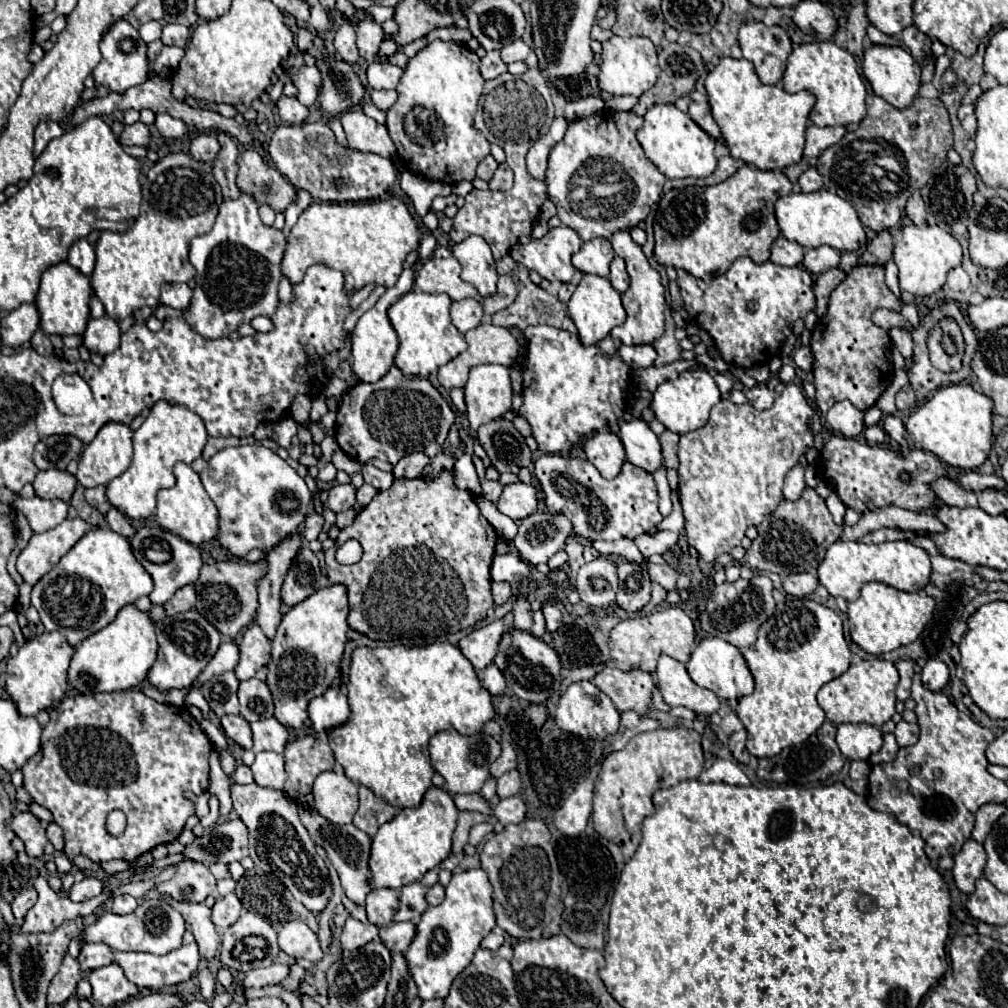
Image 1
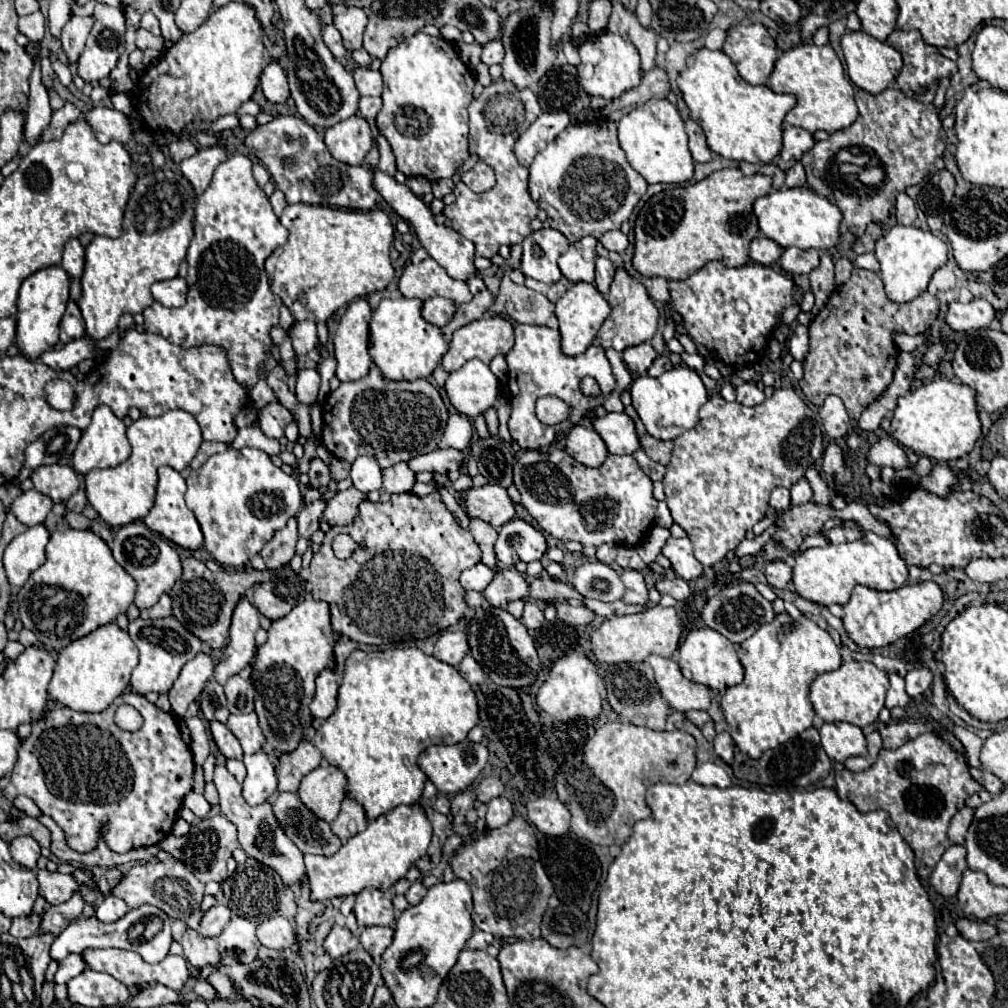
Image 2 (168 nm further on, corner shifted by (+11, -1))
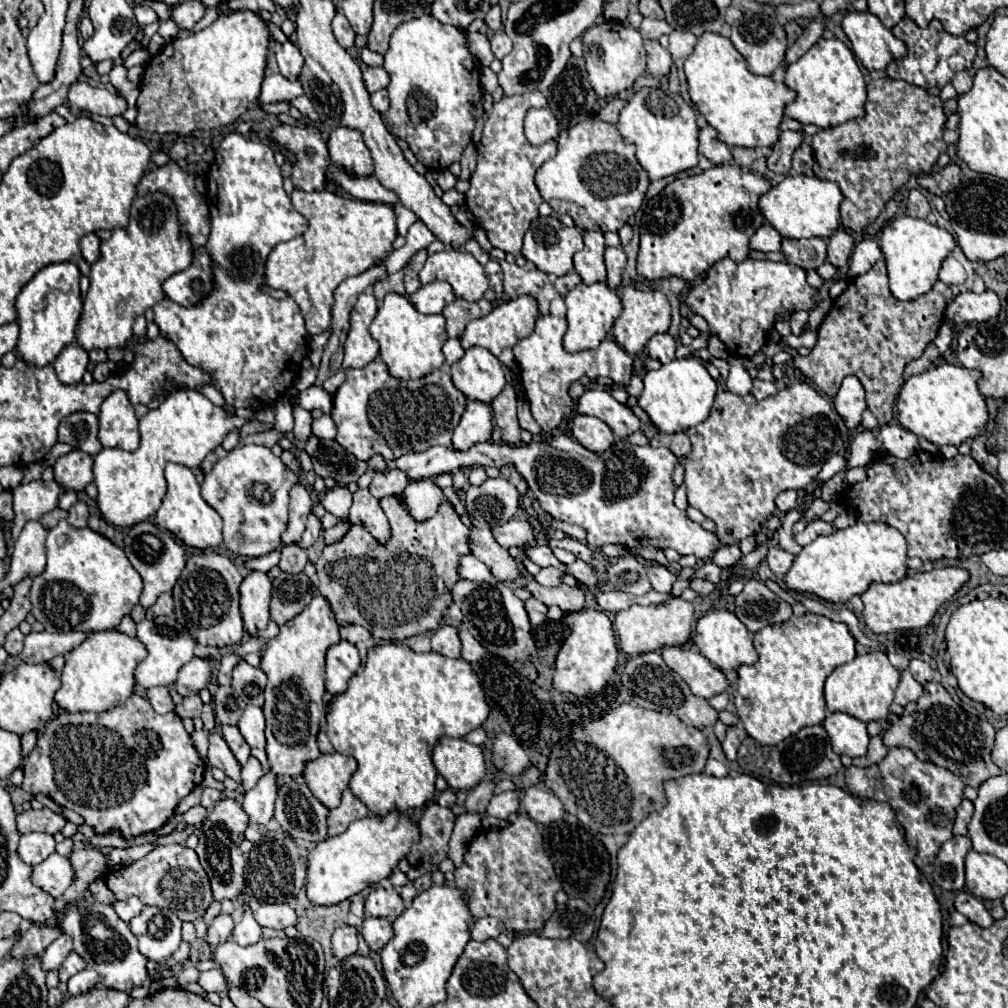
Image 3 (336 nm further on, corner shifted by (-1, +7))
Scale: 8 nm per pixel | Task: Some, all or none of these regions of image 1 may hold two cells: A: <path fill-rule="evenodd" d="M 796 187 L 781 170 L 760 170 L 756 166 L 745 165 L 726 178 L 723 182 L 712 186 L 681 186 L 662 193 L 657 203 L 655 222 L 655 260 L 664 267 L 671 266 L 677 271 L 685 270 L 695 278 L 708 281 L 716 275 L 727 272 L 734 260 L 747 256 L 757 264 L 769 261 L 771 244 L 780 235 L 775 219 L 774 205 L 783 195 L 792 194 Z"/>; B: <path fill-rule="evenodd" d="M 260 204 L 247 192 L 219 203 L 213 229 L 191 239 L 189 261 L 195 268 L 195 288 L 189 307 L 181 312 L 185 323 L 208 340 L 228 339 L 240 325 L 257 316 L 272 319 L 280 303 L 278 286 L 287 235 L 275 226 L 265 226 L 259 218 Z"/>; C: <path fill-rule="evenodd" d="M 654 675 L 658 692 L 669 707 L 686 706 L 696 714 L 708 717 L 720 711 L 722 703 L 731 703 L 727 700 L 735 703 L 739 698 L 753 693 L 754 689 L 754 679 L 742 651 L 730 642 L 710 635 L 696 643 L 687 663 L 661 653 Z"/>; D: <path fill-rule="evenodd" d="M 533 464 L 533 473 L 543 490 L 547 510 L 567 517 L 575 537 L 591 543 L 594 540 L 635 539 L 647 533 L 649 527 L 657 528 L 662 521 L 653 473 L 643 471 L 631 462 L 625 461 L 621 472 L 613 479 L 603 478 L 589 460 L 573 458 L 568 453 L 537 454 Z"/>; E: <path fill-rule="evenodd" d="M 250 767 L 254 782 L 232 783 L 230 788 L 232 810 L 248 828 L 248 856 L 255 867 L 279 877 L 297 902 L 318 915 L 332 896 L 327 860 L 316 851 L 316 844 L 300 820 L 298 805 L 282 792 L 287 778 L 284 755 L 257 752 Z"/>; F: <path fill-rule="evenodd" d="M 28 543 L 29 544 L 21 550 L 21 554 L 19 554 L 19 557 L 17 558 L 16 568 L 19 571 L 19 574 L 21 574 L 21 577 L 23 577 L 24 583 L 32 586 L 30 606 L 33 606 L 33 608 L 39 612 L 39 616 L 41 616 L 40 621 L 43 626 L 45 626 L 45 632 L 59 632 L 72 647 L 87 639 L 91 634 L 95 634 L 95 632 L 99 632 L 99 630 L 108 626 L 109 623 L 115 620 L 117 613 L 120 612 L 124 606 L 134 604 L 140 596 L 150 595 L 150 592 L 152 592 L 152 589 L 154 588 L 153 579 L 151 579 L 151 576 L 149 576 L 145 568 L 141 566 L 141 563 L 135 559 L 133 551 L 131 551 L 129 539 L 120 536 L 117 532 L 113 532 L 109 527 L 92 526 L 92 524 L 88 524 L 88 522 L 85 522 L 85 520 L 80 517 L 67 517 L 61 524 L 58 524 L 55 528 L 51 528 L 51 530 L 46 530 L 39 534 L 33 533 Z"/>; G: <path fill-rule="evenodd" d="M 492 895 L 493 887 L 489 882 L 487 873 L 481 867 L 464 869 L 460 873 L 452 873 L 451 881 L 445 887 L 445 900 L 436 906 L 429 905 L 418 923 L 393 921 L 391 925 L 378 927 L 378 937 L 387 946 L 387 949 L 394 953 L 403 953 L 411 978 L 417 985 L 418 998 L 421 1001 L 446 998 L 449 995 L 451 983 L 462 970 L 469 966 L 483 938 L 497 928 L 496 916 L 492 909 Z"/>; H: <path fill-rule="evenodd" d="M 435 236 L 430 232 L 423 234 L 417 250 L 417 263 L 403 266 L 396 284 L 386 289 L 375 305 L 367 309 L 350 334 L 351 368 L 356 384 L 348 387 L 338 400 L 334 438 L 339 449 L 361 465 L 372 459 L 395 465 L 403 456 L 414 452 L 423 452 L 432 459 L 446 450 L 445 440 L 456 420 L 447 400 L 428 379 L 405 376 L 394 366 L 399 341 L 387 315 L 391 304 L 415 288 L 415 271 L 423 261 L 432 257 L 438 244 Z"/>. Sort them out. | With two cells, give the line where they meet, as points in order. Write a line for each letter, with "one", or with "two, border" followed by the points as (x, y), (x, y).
A: one
B: one
C: two, border (685, 663), (684, 667), (688, 675), (698, 685), (710, 689), (722, 702)
D: one
E: two, border (254, 783), (268, 787), (281, 791)
F: two, border (96, 527), (87, 531), (32, 587)
G: two, border (416, 923), (414, 936), (404, 953)
H: two, border (393, 366), (375, 381), (356, 382)

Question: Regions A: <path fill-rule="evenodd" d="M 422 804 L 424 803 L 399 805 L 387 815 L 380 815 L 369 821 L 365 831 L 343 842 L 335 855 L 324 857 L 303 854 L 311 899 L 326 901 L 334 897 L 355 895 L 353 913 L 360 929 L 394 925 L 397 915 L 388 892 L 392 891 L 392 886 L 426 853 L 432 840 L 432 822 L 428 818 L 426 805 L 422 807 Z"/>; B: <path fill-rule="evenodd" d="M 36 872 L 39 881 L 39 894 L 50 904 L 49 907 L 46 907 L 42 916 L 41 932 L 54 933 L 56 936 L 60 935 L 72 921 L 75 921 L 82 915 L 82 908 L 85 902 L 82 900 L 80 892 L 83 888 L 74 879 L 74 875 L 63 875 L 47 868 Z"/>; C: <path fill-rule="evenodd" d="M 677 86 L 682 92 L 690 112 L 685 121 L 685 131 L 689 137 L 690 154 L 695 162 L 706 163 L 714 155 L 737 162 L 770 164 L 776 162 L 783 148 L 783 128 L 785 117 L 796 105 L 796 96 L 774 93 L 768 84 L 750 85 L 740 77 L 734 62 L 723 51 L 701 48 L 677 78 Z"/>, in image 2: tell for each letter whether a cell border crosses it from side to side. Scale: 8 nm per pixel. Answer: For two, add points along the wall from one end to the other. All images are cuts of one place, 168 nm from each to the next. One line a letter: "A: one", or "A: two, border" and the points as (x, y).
A: two, border (387, 892), (370, 887), (360, 890), (355, 895)
B: two, border (79, 892), (77, 891), (62, 903), (50, 905)
C: two, border (689, 117), (699, 126), (707, 146), (714, 154)

